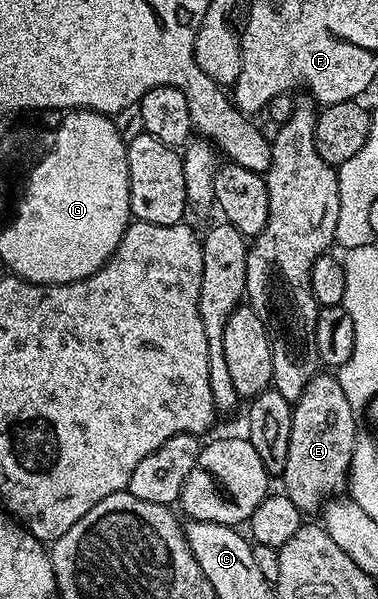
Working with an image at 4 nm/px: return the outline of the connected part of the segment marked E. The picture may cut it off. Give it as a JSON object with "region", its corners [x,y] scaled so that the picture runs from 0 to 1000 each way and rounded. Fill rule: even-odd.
{"region":[[[865,618],[831,628],[788,668],[778,669],[765,718],[765,758],[754,765],[743,801],[746,820],[791,855],[841,856],[868,835],[905,830],[921,820],[929,766],[944,733],[939,694],[944,683],[923,678],[923,664],[913,664],[913,651],[902,651],[894,626]]]}

